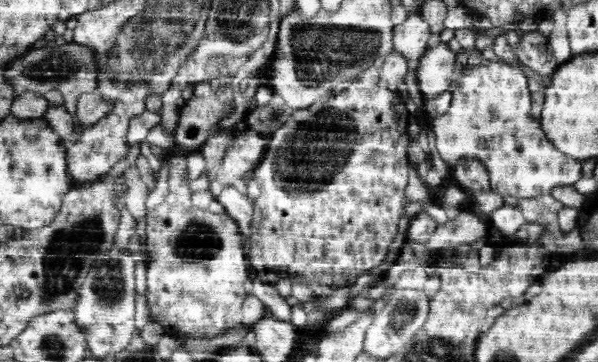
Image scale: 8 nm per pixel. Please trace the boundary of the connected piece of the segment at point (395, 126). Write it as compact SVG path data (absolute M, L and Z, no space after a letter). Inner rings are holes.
M372 63L361 70L339 94L328 97L328 106L348 112L356 121L356 132L360 144L360 152L356 150L356 144L346 164L340 168L340 172L332 174L330 182L324 184L320 190L284 190L276 182L276 154L288 146L288 142L294 140L300 118L308 112L308 109L293 111L290 120L276 132L270 134L270 146L266 150L266 156L262 158L260 166L253 172L261 189L261 194L253 202L251 216L250 254L248 255L250 266L257 273L260 281L272 282L281 278L294 278L302 274L308 280L318 282L320 286L344 286L354 284L356 279L373 267L381 264L386 258L387 248L397 234L400 222L400 213L406 200L406 186L410 180L410 168L408 168L408 143L410 134L410 112L406 109L406 103L400 97L398 91L390 90L388 83L382 82L380 68Z

